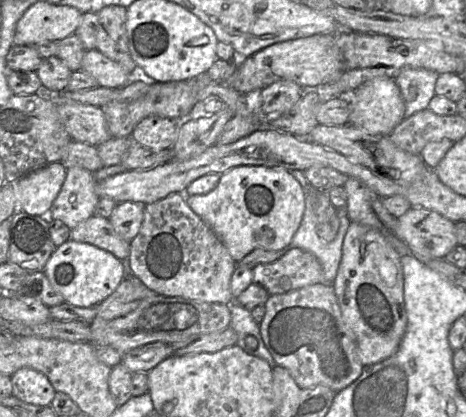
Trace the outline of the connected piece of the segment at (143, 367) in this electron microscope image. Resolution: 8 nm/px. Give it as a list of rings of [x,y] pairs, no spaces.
[[[153,342],[123,354],[121,364],[132,373],[148,373],[172,355],[173,348],[171,345],[163,342]]]

